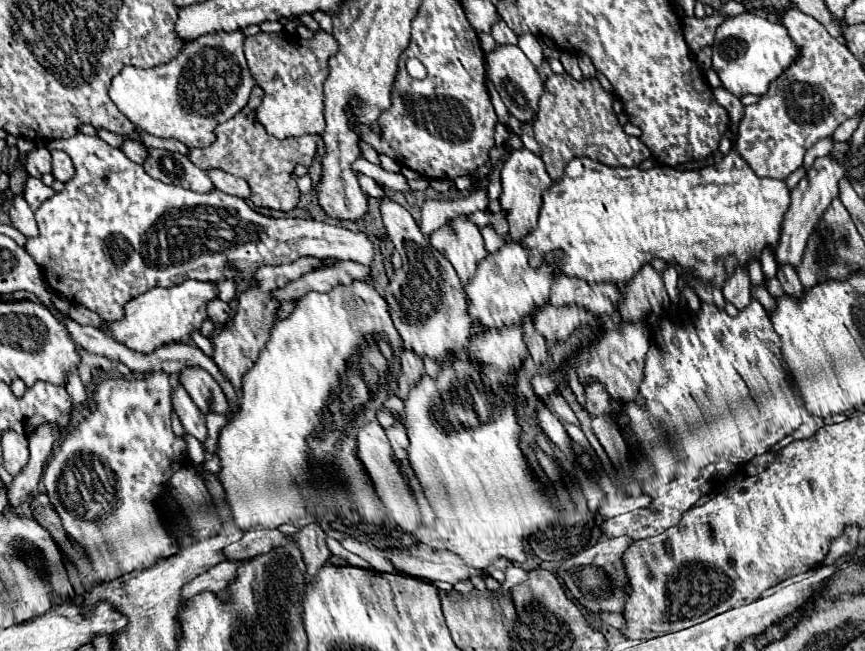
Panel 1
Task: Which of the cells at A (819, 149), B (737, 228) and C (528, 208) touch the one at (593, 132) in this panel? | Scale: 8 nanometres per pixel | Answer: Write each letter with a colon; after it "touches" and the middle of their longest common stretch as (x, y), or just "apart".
A: apart
B: touches (596, 161)
C: touches (546, 170)

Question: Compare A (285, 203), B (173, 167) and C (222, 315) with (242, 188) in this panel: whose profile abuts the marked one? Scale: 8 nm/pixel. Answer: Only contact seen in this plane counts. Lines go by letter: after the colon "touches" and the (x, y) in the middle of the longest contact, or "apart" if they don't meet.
A: touches (234, 175)
B: touches (211, 180)
C: apart

